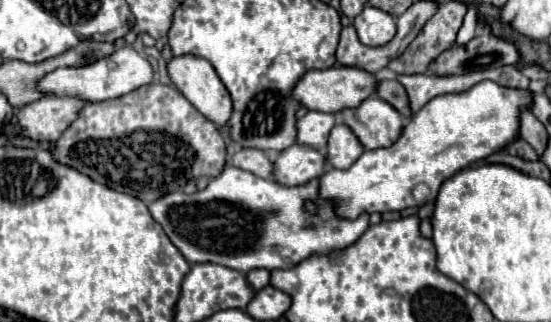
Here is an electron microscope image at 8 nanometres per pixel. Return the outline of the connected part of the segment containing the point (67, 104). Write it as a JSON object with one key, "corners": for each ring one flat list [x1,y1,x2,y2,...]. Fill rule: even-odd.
{"corners":[[42,97,18,109,18,123,26,137,52,143,64,133,64,129,68,129,68,125,72,125,72,121,76,121,84,105,88,105,88,101,78,97]]}

